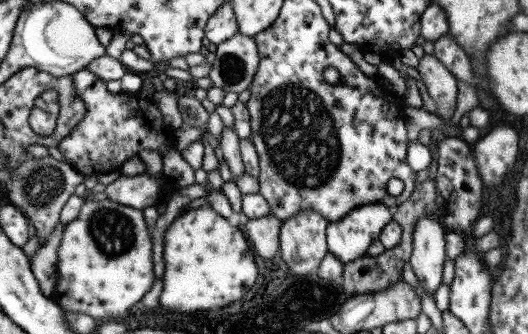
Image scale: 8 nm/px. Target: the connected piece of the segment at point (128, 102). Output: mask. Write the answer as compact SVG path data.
M86 68L71 73L71 81L86 112L82 120L58 142L56 148L66 163L80 175L96 175L119 169L142 149L152 149L162 158L164 153L174 148L175 129L168 128L162 122L158 108L146 97L142 88L136 92L121 91L112 94L104 86L104 81Z

